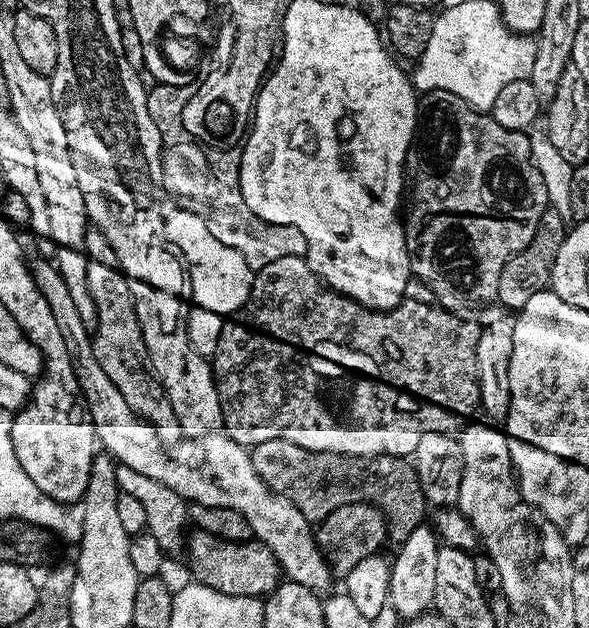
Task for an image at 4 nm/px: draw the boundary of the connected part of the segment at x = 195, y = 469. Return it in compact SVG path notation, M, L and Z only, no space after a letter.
M40 258L37 262L31 263L32 275L42 292L46 296L46 304L50 304L50 312L54 312L54 320L58 320L58 328L66 340L66 348L72 358L74 365L74 376L78 376L78 384L82 388L82 396L90 408L90 416L94 420L96 429L96 440L101 447L104 446L109 455L119 465L126 465L134 468L136 472L142 472L145 476L150 476L153 480L158 480L168 488L172 488L178 496L184 498L189 503L206 505L210 508L228 508L241 513L246 518L246 524L251 528L255 541L266 544L270 552L274 552L276 563L280 566L283 577L290 582L302 584L302 588L310 588L315 594L327 595L332 586L334 573L324 558L319 544L316 542L313 523L308 522L302 513L288 500L262 482L261 477L254 472L251 464L249 451L243 446L239 446L234 440L230 440L223 432L213 432L204 434L200 438L184 438L171 447L172 454L167 454L165 443L160 441L158 432L144 418L139 418L126 404L126 396L118 392L114 380L102 372L102 364L98 364L96 353L92 350L94 341L93 335L82 324L82 316L78 316L78 308L74 305L73 298L70 297L70 288L66 288L66 280L62 280L59 269L51 261Z

